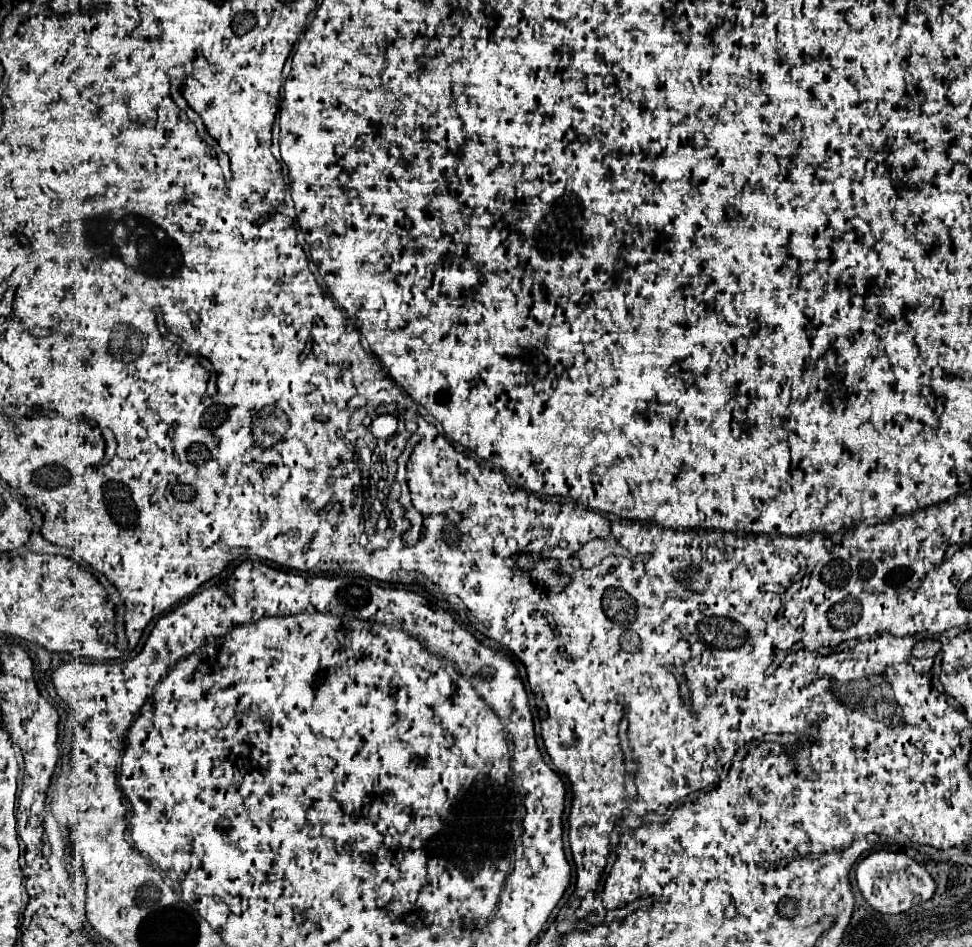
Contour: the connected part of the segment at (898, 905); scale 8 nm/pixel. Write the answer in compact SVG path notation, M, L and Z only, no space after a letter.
M874 851L864 857L856 867L856 885L866 903L886 915L898 915L902 911L908 911L914 901L928 901L936 889L934 879L922 865L918 865L906 853L892 851Z

